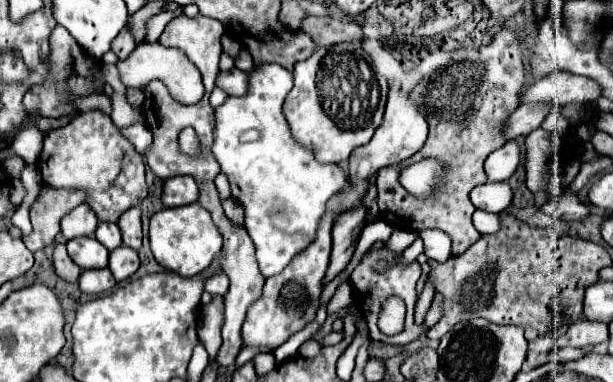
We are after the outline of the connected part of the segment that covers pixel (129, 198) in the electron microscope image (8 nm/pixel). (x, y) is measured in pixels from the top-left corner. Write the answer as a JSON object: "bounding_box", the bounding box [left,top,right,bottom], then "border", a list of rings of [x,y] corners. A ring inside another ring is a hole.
{"bounding_box":[39,110,147,222],"border":[[[101,110],[79,112],[65,128],[47,132],[39,158],[47,158],[39,162],[43,184],[83,190],[87,194],[85,204],[93,208],[99,220],[117,222],[125,210],[137,206],[147,196],[145,162],[141,154],[135,152],[133,144],[121,136],[119,128]]]}

